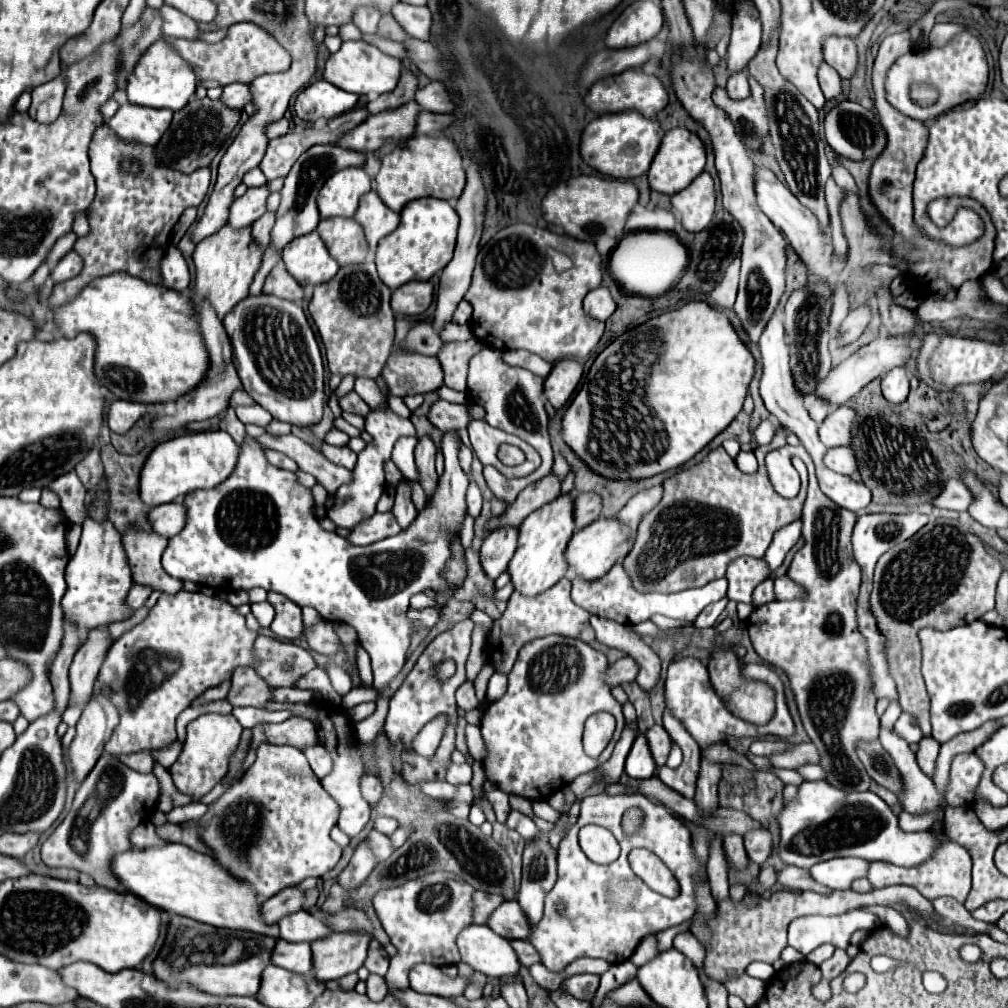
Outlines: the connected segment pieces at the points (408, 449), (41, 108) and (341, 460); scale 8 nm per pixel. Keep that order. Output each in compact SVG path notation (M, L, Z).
M409 436L399 438L393 448L393 462L409 480L419 482L419 472L415 470L415 460L413 460L415 444L417 444L417 438L409 438Z
M57 76L55 80L37 86L33 90L29 116L35 118L35 122L43 122L43 124L55 122L55 118L59 118L59 110L63 104L63 92L65 92L63 76Z
M323 444L323 454L325 454L331 462L335 462L335 464L339 464L339 466L345 466L345 468L349 468L349 470L355 468L357 454L355 454L349 446L329 446L329 444Z

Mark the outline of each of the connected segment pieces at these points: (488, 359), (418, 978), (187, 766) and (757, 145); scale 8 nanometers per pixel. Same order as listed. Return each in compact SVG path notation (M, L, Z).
M483 346L483 350L469 360L467 388L469 388L469 394L473 396L473 402L477 400L477 404L481 404L485 408L485 412L487 412L485 422L487 424L491 424L493 428L499 428L503 432L515 434L521 440L529 442L539 452L539 456L543 460L541 466L535 472L531 472L525 478L517 478L517 480L507 480L495 468L483 468L483 476L485 476L485 482L487 482L489 490L501 502L505 502L505 506L509 506L511 502L515 502L517 494L525 486L537 482L539 478L549 474L551 468L553 468L553 450L551 450L551 438L549 438L549 432L547 432L549 418L547 418L545 402L543 402L543 378L535 376L533 372L529 372L525 368L515 368L515 366L505 364L503 358L501 358L501 350L493 350L489 346Z
M419 964L411 970L411 988L423 994L455 998L455 996L461 996L471 982L473 982L473 976L451 978L445 972L441 972L441 968L431 966L431 964Z
M218 713L201 714L193 722L187 724L187 738L183 742L183 750L177 758L177 762L169 768L173 782L179 792L193 798L193 802L199 802L207 792L213 790L217 782L223 780L227 774L229 758L235 752L235 746L241 738L241 724L233 718L231 713L223 715Z
M749 76L749 84L751 84L751 96L741 102L733 102L731 98L727 98L727 92L719 88L715 88L711 98L715 100L715 106L719 110L725 110L745 148L761 150L765 146L765 138L769 136L767 108L763 100L763 88L759 86L759 82Z

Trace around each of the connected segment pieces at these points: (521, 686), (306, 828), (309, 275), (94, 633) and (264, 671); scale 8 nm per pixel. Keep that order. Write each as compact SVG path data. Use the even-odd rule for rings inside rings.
M545 636L545 638L531 640L521 648L519 658L513 670L509 672L509 688L505 696L497 702L491 702L487 706L487 712L483 712L483 720L481 720L481 734L489 752L489 756L483 760L483 766L487 768L487 778L493 780L499 790L507 794L523 796L533 802L549 800L553 792L561 790L573 778L609 760L615 742L619 740L619 734L623 730L625 718L621 708L601 708L601 698L593 698L593 684L603 684L599 680L595 682L593 678L599 678L601 674L605 674L605 654L593 650L589 644L585 644L579 638L573 640L565 636ZM599 710L613 714L617 720L617 728L607 748L601 752L601 756L591 758L583 750L581 736L583 736L585 720Z
M263 742L257 748L257 760L243 774L239 782L225 790L225 794L209 804L207 814L199 820L199 834L203 842L215 852L215 860L225 866L233 876L247 880L255 886L261 902L277 894L287 886L295 886L309 876L327 874L341 858L341 846L329 836L331 828L337 824L339 806L323 790L319 778L309 768L303 752L293 746L275 746Z
M317 232L291 240L283 248L283 264L301 286L329 282L339 270L337 260L327 252Z
M105 626L89 630L87 640L75 652L69 680L71 680L71 706L83 708L95 690L95 680L99 666L103 664L103 654L111 648L111 634Z
M257 636L255 640L255 654L259 658L257 672L263 676L273 688L277 686L293 686L293 682L315 668L315 660L309 650L279 642L269 636ZM283 664L291 664L285 668Z

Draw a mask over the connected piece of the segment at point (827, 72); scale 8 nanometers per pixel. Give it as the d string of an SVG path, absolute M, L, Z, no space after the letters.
M823 64L819 68L819 84L821 84L821 90L823 90L827 102L835 100L843 92L843 80L837 74L837 70L831 68L829 64Z

